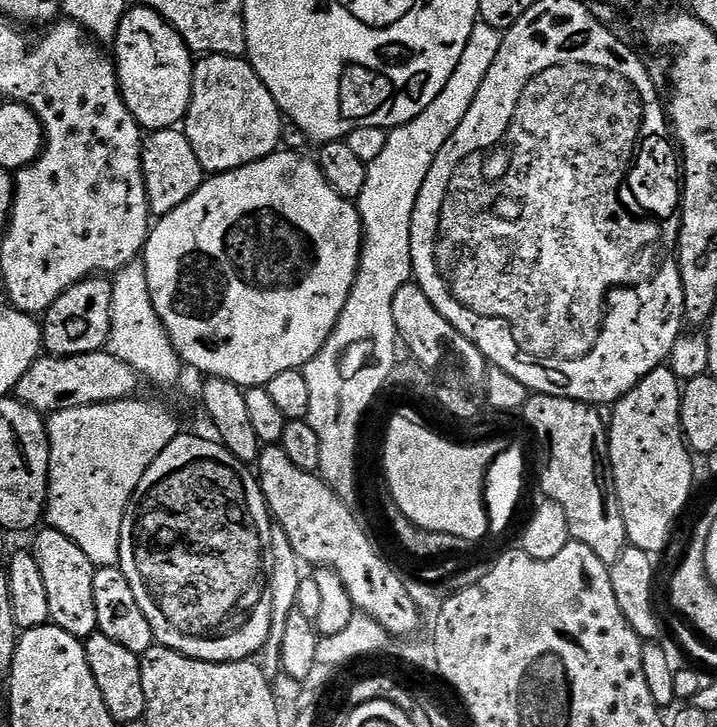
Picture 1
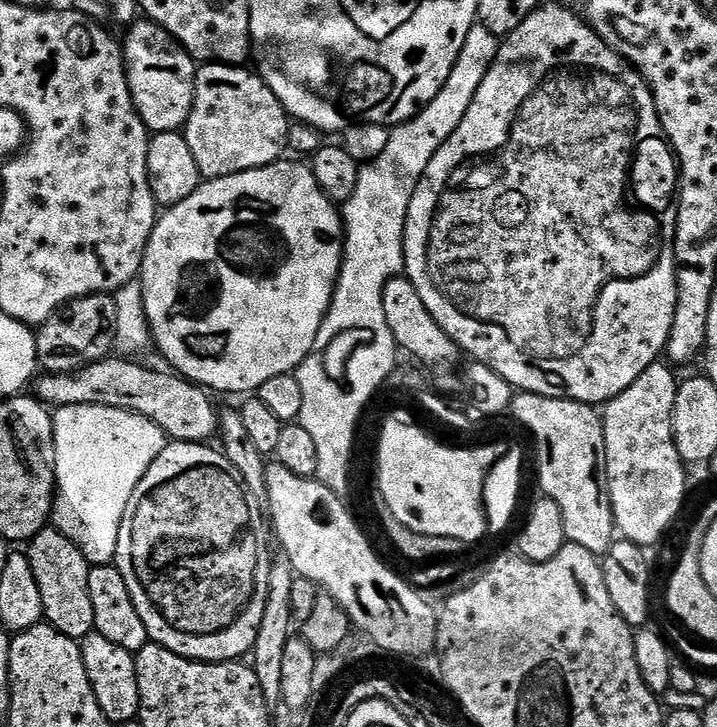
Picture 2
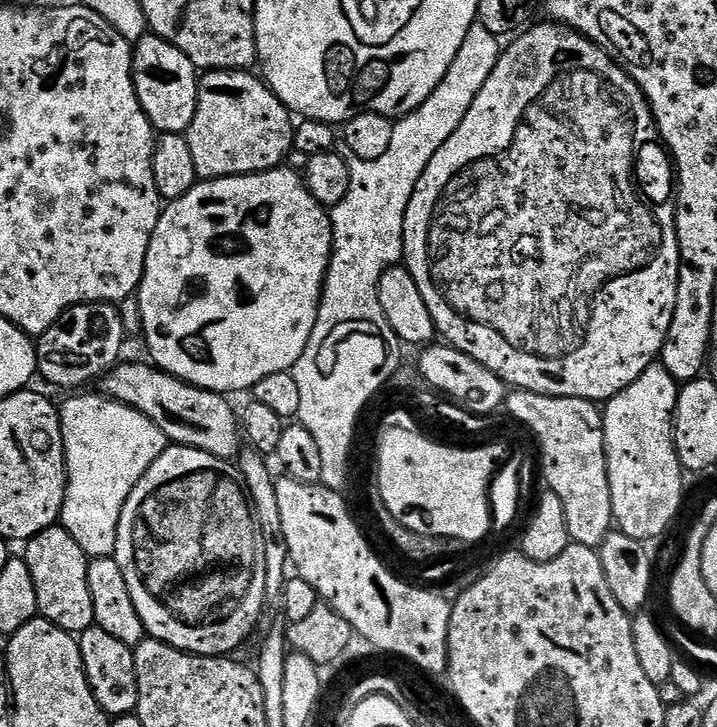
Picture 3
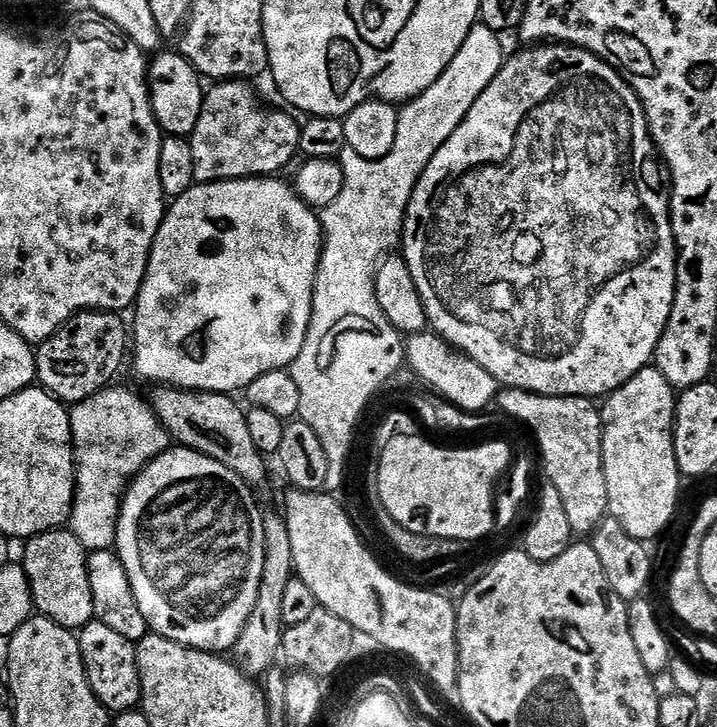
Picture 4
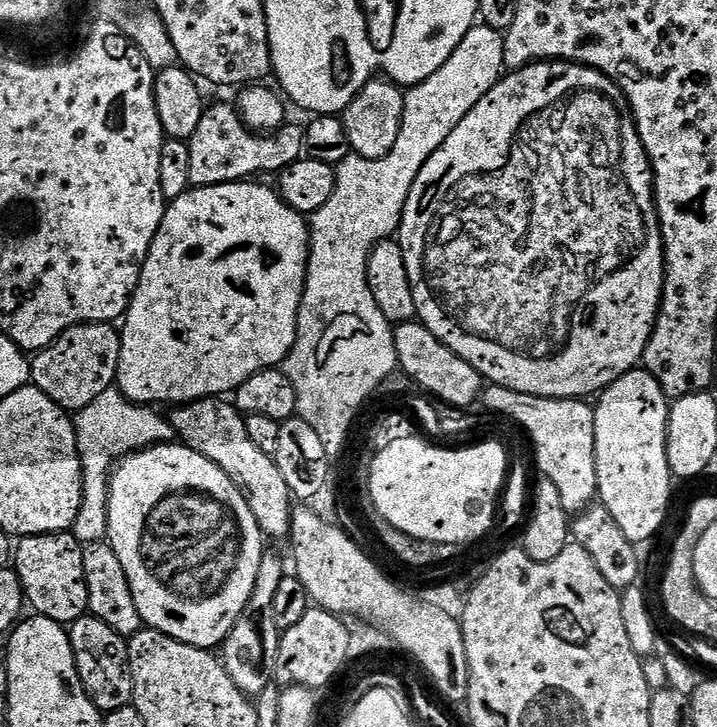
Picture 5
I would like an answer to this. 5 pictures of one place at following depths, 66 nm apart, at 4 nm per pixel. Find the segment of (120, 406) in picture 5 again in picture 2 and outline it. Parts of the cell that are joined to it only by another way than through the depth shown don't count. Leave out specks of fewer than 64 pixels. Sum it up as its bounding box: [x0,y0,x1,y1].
[51,404,170,565]

